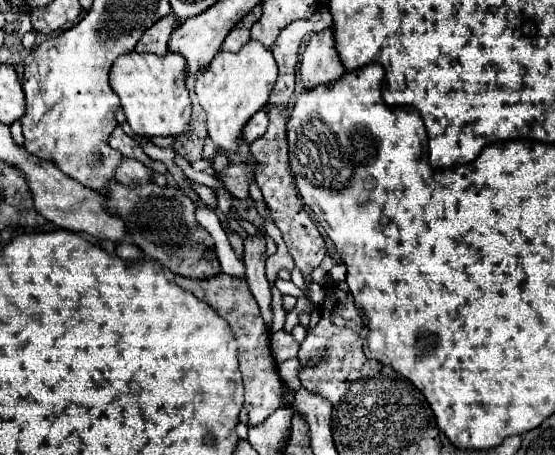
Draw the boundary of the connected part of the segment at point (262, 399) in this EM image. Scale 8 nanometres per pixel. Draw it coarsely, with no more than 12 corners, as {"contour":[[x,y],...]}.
{"contour":[[172,275],[238,343],[250,427],[294,401],[246,279]]}

